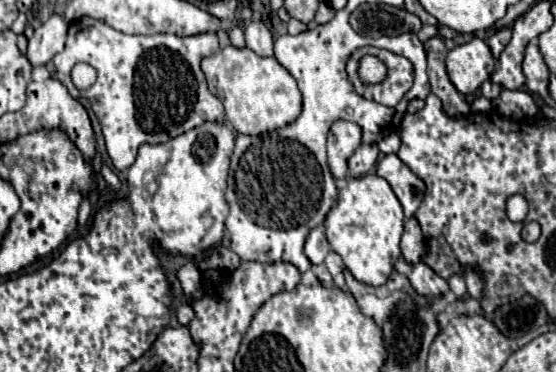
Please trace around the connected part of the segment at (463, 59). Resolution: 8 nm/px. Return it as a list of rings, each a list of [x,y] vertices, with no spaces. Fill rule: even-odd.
[[[471,39],[447,55],[447,75],[461,95],[475,93],[491,77],[495,59],[483,39]]]

